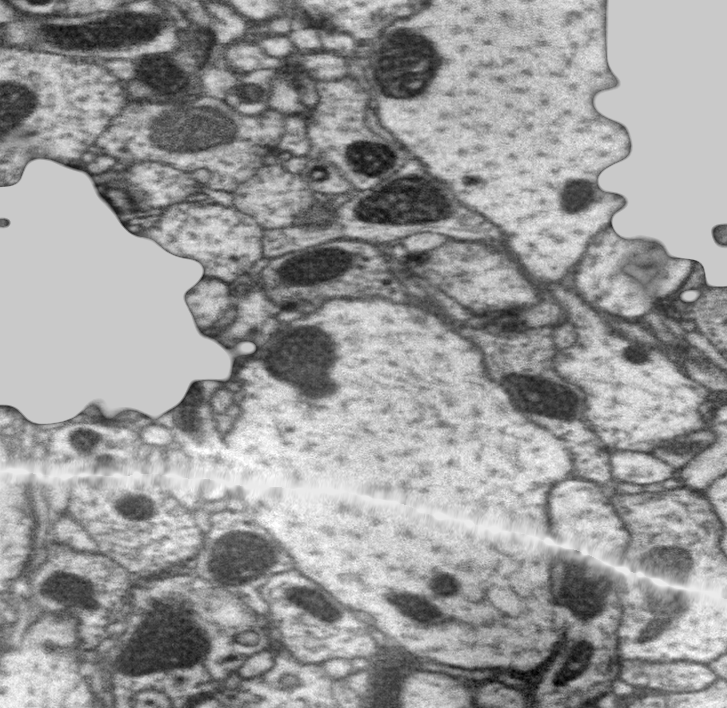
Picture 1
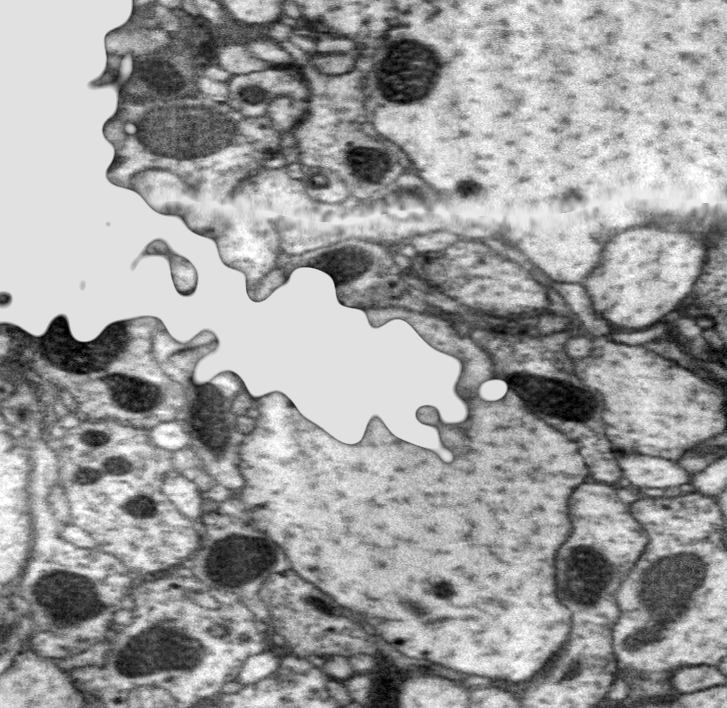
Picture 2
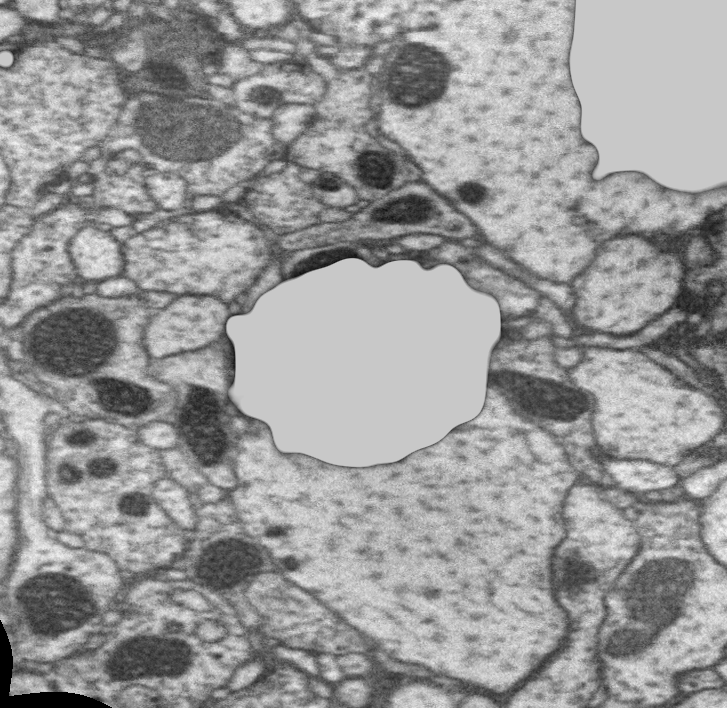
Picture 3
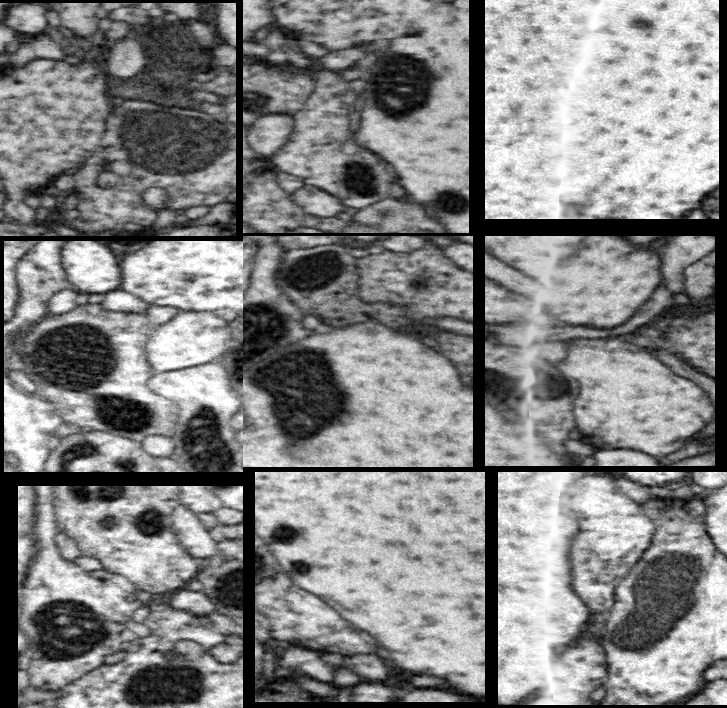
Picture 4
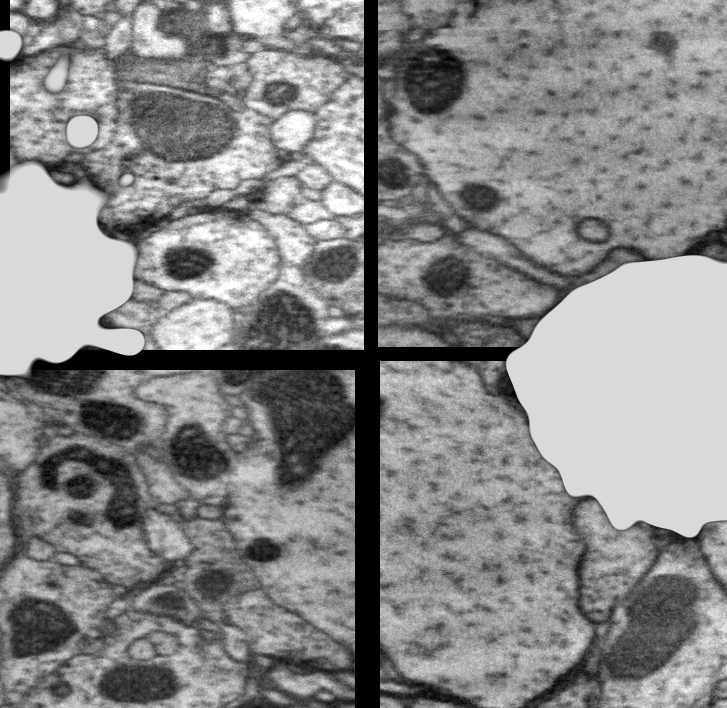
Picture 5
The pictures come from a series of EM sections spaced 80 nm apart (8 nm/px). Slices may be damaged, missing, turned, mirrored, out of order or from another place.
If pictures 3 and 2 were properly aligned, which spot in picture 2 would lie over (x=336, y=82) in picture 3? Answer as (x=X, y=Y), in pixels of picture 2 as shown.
(x=328, y=82)

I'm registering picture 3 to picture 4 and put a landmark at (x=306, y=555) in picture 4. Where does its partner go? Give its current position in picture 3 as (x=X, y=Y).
(x=295, y=554)

